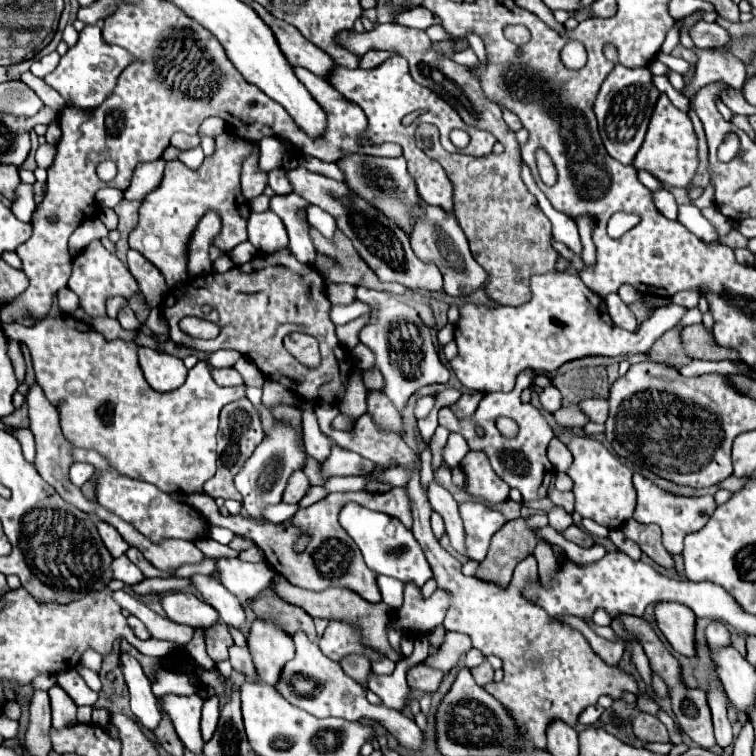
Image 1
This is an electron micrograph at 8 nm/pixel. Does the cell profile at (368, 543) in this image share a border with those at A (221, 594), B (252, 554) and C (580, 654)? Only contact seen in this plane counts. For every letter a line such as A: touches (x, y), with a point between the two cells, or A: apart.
A: apart
B: apart
C: touches (422, 551)

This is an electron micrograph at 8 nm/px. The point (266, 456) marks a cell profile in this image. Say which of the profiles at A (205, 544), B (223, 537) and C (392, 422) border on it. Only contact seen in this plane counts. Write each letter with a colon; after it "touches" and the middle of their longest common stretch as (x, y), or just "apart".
A: apart
B: apart
C: apart

